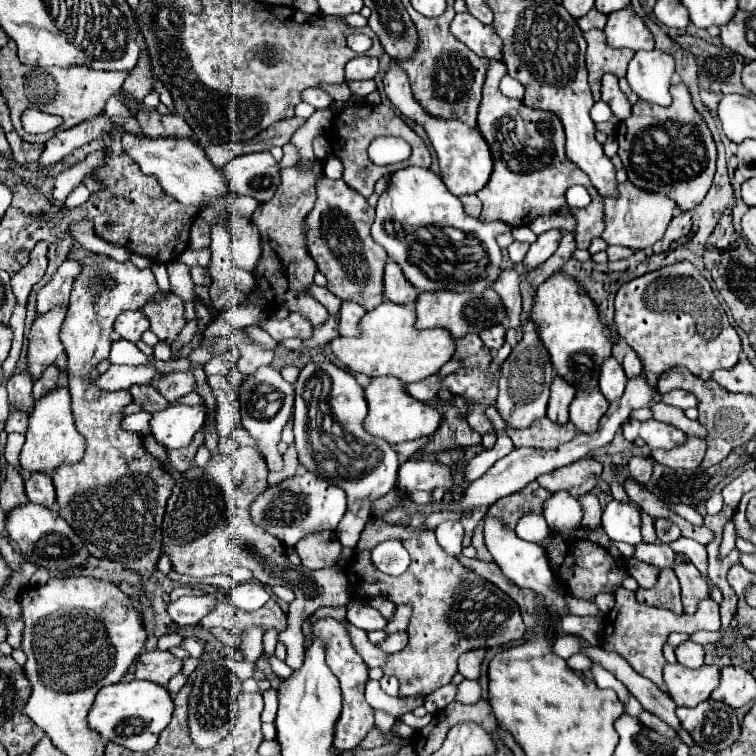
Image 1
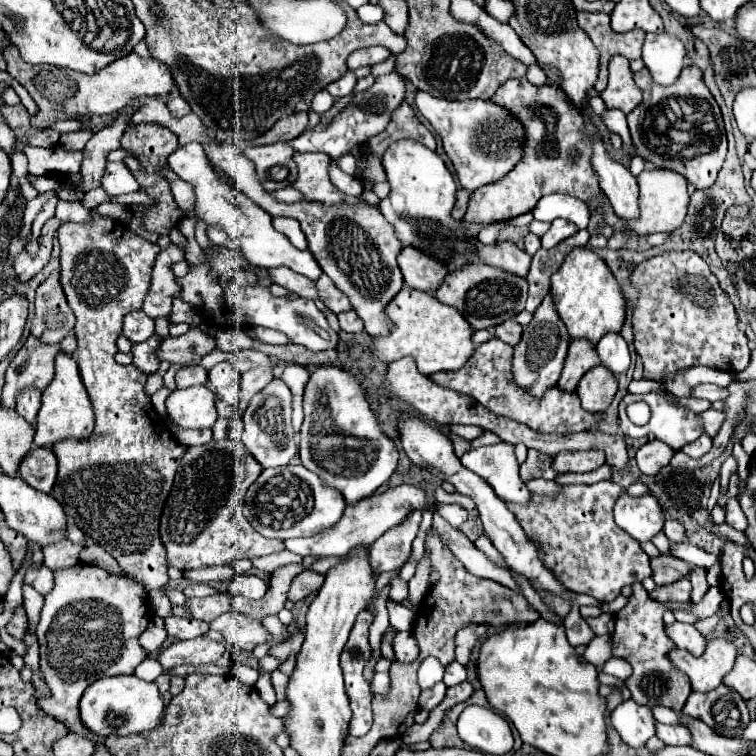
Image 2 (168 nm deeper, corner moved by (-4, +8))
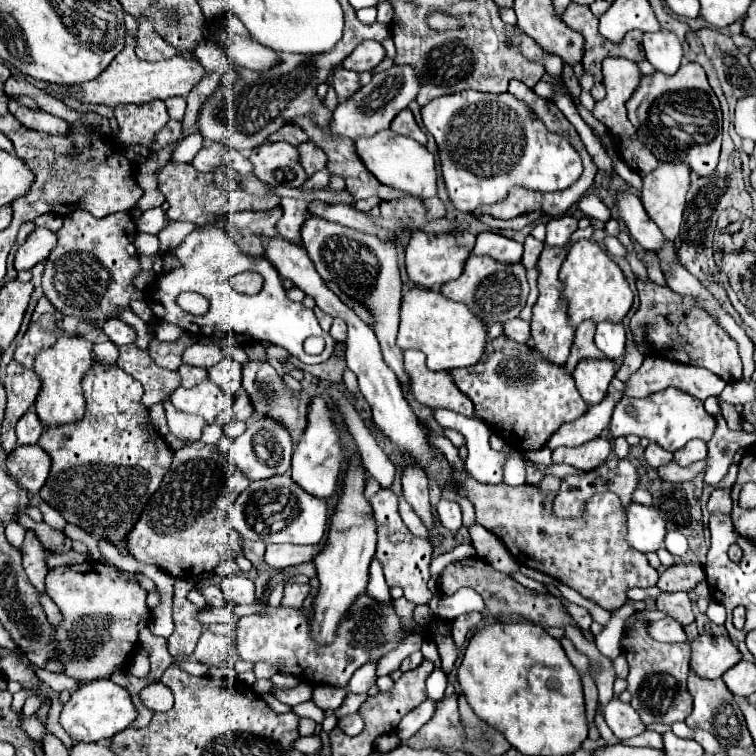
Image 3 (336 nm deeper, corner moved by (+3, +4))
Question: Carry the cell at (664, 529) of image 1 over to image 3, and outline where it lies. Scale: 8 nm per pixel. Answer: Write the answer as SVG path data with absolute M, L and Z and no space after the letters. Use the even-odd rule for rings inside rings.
M676 530L666 534L664 546L666 546L666 550L668 550L672 556L676 556L676 558L682 558L682 556L686 554L686 550L688 550L686 538L684 538L680 532L676 532Z

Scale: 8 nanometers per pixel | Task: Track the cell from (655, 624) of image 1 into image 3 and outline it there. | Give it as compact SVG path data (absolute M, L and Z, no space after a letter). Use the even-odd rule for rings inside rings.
M636 620L624 632L624 650L630 666L630 674L626 678L628 680L626 690L632 694L630 704L640 714L644 724L652 722L672 724L684 720L692 710L692 696L688 694L686 688L686 678L690 672L688 668L690 642L675 644L656 642L650 638L646 626L648 626L646 620Z

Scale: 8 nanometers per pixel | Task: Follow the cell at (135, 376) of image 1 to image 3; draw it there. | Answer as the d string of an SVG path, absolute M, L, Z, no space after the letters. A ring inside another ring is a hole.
M194 342L192 346L188 346L182 354L182 362L188 366L202 366L202 368L210 368L214 366L218 360L222 360L224 352L220 346L216 344L204 344L204 342Z

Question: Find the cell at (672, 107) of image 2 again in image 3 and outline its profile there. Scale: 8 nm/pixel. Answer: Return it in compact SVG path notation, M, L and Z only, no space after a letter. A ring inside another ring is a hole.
M688 62L688 64L680 66L680 70L674 76L664 76L660 72L654 72L652 76L642 76L636 92L644 94L644 98L636 110L636 114L640 118L636 138L642 140L642 144L646 148L650 148L652 154L660 162L686 162L696 176L710 176L714 172L714 168L718 164L718 156L720 156L722 112L720 112L720 104L718 104L716 94L708 86L702 66Z

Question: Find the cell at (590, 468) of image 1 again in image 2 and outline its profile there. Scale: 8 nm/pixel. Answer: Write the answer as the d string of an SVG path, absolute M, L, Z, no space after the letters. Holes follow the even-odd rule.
M601 450L561 452L553 460L553 468L557 468L557 472L591 472L603 464L605 464L605 452Z

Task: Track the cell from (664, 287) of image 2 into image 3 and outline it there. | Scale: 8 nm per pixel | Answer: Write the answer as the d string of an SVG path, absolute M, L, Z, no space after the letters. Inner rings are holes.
M636 278L636 288L640 294L640 308L630 318L630 330L638 350L648 346L652 356L662 356L690 366L702 366L726 382L738 382L742 378L742 360L736 340L728 336L718 320L704 310L696 298L680 296L668 286L660 286L650 278Z

